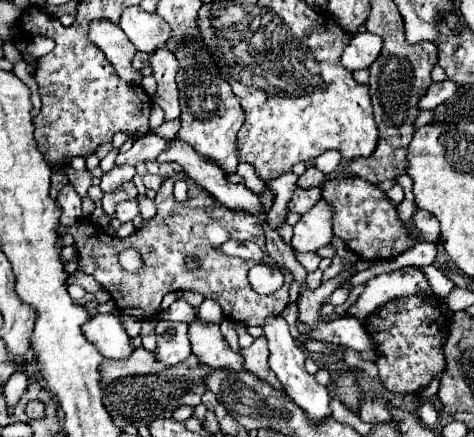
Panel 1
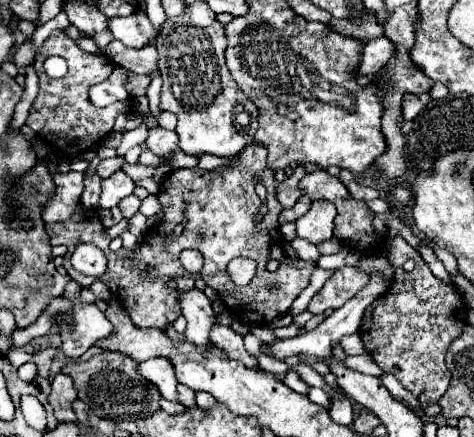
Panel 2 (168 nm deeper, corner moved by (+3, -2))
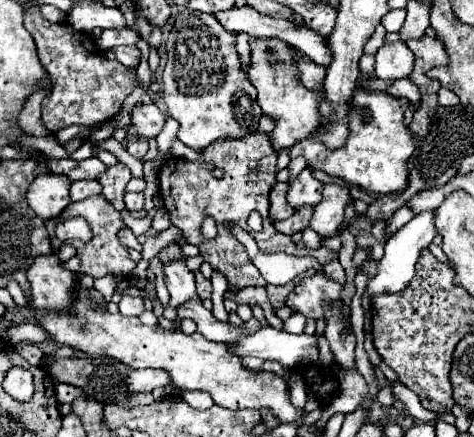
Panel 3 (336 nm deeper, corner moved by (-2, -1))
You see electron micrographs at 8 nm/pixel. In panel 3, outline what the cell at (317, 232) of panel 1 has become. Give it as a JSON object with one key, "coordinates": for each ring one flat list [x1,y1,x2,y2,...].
{"coordinates":[[325,184,323,200,315,206,315,214,313,214,313,220,309,226,323,238,335,236,343,222,345,208,351,200,353,200,353,196,349,192,349,186]]}

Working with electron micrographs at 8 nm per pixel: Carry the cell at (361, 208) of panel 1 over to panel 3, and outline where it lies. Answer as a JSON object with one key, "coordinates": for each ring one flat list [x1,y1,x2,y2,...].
{"coordinates":[[305,168,297,178,289,182,289,192,287,192,287,204,299,210,301,206,313,206,313,202,321,200,321,190,323,184,311,176,311,170]]}

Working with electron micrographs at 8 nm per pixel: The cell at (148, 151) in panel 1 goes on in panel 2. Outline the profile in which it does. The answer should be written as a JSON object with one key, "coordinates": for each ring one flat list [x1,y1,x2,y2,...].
{"coordinates":[[112,157,112,159,104,159,104,161,100,161,100,165,98,165,98,169,96,169,96,173,100,175,100,177,108,177,108,175,114,175,120,167,124,165,124,157]]}

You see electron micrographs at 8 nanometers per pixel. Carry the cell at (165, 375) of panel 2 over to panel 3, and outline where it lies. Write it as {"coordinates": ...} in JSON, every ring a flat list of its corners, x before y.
{"coordinates":[[129,370,127,372,127,390,129,394,137,392,153,392,155,388,165,388,171,382,169,374,165,370]]}

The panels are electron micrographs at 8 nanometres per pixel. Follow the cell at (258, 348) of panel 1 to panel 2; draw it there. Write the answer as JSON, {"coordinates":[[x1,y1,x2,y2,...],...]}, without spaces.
{"coordinates":[[216,325,212,327,212,343,222,349,228,359,236,359,240,363,244,363,244,367,248,369,258,369,258,361,256,357,252,357,246,349,244,349,244,343,242,343,242,335,238,335,236,331,232,331,230,327,224,327,224,325]]}

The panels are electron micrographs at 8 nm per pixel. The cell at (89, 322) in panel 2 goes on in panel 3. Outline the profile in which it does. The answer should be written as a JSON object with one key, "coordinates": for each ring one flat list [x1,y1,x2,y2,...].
{"coordinates":[[55,252,39,254,27,270,27,280,31,284,33,308,67,310,71,306,71,286,75,282,75,274,63,268]]}

